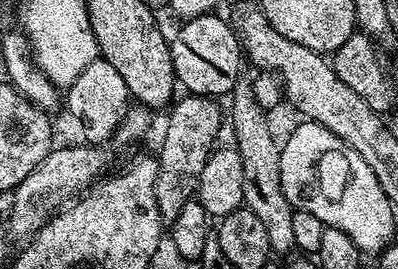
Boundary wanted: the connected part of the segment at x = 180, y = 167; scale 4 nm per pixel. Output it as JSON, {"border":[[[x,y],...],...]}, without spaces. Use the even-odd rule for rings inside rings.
{"border":[[[191,93],[177,98],[171,104],[168,115],[168,128],[160,143],[158,158],[158,181],[154,181],[154,197],[158,197],[158,213],[165,225],[170,225],[182,213],[182,205],[190,201],[196,193],[202,169],[209,155],[217,146],[220,135],[220,107],[215,98]]]}

